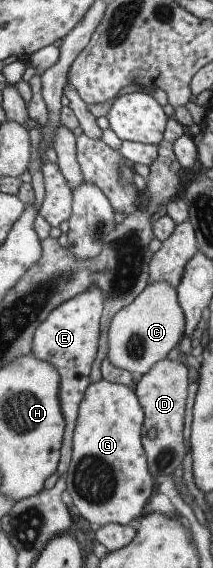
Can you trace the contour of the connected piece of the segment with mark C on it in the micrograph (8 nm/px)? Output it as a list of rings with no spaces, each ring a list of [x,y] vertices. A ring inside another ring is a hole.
[[[169,282],[147,285],[127,307],[113,316],[108,331],[107,359],[136,377],[145,375],[158,361],[165,360],[185,335],[185,318],[179,302],[177,290]]]

